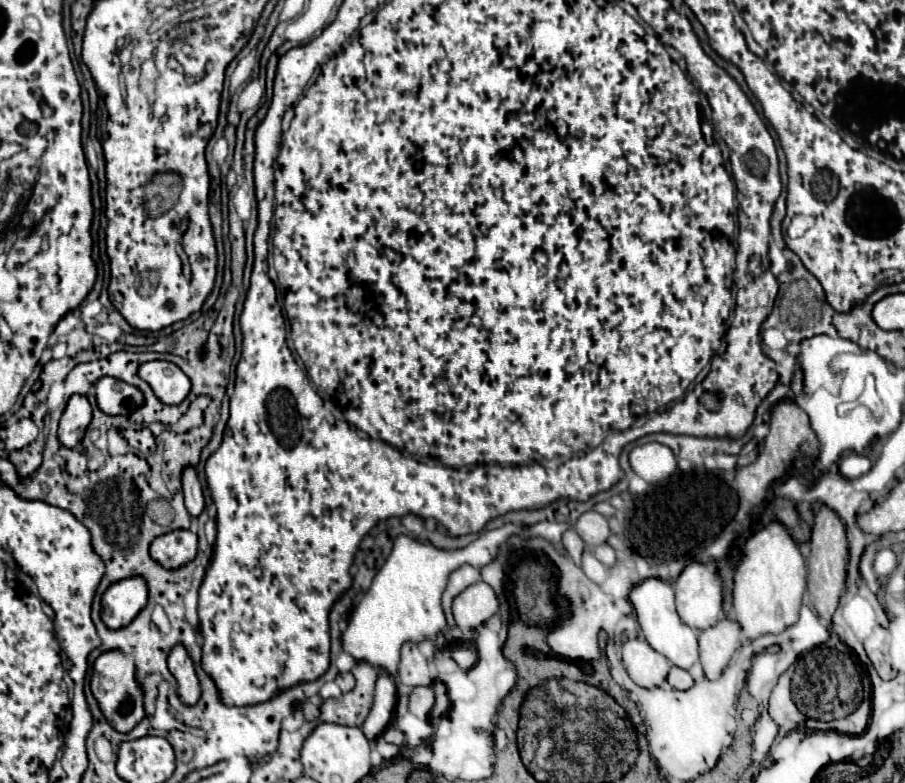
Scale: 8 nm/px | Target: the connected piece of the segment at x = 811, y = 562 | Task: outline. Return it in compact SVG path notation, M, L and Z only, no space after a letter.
M822 506L816 516L814 516L814 530L812 530L812 540L810 540L810 548L812 554L808 558L808 598L810 604L814 606L814 610L818 612L820 618L830 620L840 594L844 590L844 580L846 580L846 552L848 552L848 540L846 540L846 528L844 524L840 524L840 518L836 512L832 512L830 508Z

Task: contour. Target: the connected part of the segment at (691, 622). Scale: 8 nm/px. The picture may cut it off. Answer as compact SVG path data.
M692 562L674 580L680 620L694 630L704 630L722 618L722 582L700 562Z

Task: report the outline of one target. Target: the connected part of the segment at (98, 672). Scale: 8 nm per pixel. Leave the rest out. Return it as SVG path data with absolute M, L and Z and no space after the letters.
M104 652L94 664L92 670L92 680L90 680L90 690L94 698L98 700L98 706L102 714L106 716L108 724L116 728L122 734L128 734L142 718L144 718L144 708L142 708L142 690L138 688L134 680L134 664L124 652Z

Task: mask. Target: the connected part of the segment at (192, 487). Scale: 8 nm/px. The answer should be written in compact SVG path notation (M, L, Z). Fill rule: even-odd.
M186 468L184 470L184 478L182 478L182 486L184 486L184 500L186 500L186 510L190 516L200 516L204 510L204 496L202 496L202 488L200 482L196 478L194 468Z

